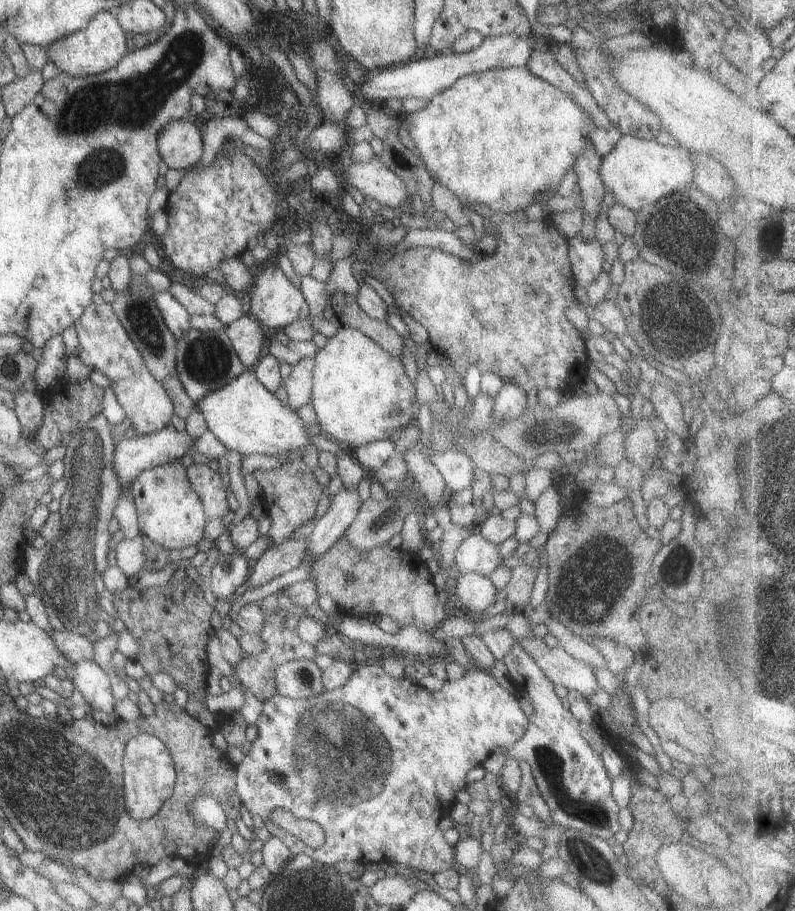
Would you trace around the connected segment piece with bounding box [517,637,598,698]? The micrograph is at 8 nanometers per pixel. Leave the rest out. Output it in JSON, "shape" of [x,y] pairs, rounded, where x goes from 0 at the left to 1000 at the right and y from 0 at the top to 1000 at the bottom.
{"shape":[[[672,699],[655,700],[650,705],[696,752],[728,760],[736,766],[752,756],[747,734],[714,720],[704,710],[688,711],[681,701]]]}

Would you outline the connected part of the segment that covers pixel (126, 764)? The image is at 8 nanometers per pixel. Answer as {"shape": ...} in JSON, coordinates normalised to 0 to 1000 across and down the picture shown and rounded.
{"shape":[[[179,805],[157,817],[152,840],[155,880],[160,896],[172,901],[189,898],[216,872],[219,842],[214,827],[195,808]]]}

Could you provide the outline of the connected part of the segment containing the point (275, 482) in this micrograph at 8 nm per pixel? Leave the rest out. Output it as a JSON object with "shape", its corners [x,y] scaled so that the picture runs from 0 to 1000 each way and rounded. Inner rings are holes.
{"shape":[[[371,496],[351,514],[337,516],[321,514],[316,523],[328,536],[331,551],[338,553],[336,566],[341,571],[341,576],[335,588],[340,598],[348,598],[356,593],[365,592],[376,577],[396,568],[397,555],[405,544],[405,535],[394,525],[392,516]]]}

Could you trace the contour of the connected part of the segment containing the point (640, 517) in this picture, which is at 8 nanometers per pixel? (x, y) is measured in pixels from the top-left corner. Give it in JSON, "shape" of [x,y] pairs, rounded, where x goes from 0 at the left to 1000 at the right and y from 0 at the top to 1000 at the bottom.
{"shape":[[[784,505],[772,513],[770,530],[789,540],[787,547],[794,551],[797,566],[803,577],[811,582],[816,577],[811,571],[813,553],[805,544],[805,532],[809,520],[799,509]]]}

